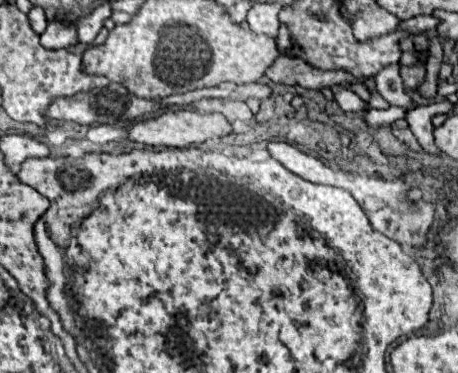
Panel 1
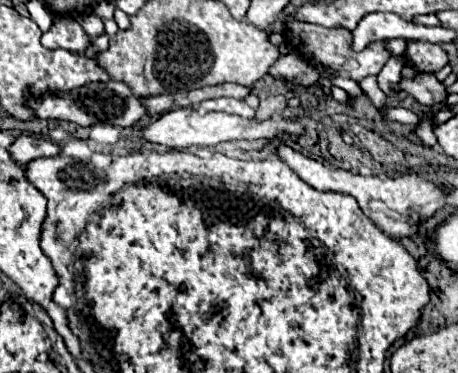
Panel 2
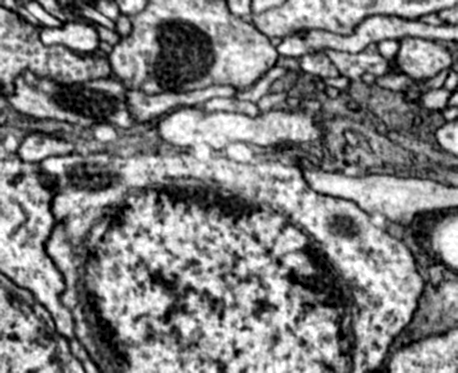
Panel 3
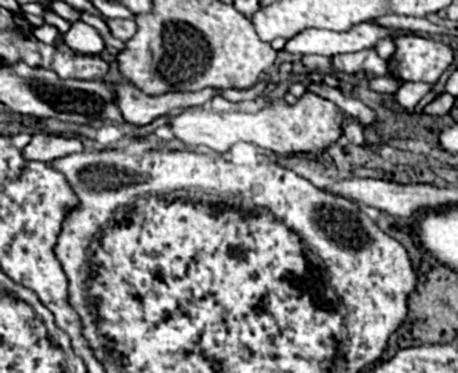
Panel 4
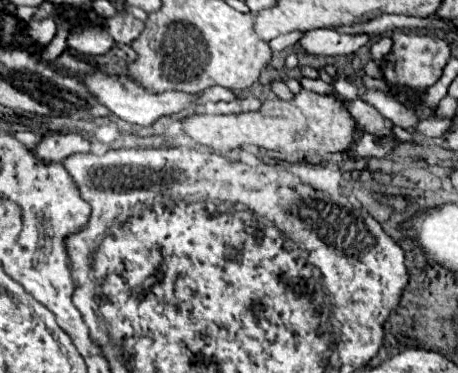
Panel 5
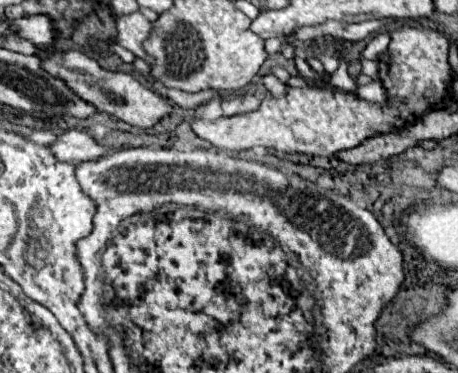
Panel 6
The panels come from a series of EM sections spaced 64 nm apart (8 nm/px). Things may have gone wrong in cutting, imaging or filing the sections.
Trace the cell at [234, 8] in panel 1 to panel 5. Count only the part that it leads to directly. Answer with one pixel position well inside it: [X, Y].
[260, 2]

